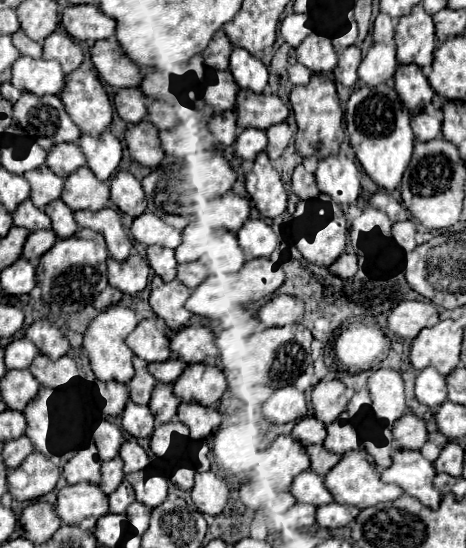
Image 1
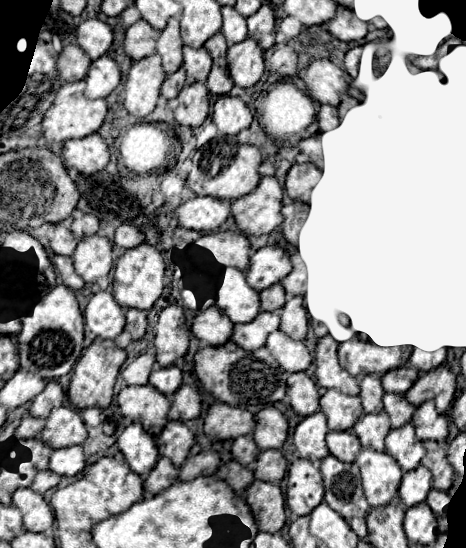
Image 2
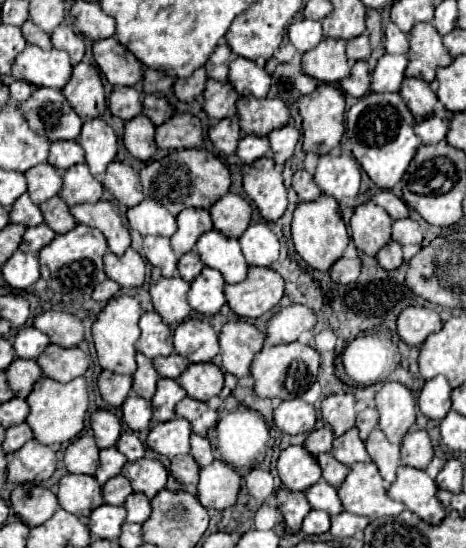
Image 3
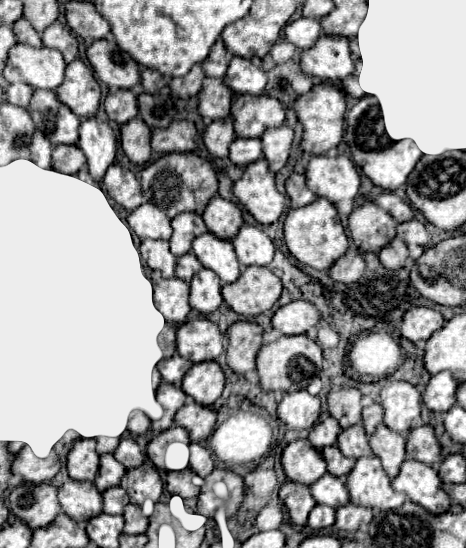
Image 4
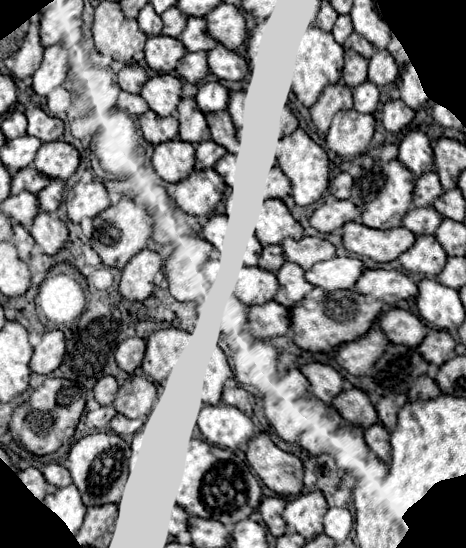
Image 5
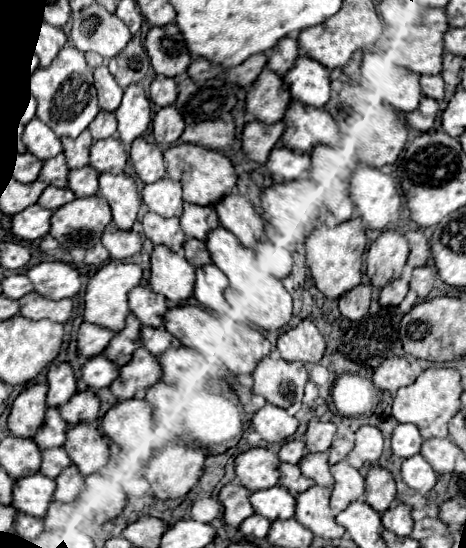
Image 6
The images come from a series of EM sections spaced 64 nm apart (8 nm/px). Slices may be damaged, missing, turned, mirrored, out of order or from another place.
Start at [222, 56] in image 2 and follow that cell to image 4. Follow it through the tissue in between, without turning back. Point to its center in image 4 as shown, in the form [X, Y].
[340, 467]

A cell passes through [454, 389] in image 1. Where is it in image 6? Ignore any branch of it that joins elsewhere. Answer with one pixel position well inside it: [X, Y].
[441, 452]

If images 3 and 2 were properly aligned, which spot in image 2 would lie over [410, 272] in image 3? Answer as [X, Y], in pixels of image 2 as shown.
[70, 204]

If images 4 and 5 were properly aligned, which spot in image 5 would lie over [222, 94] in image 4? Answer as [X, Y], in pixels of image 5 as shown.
[354, 415]

